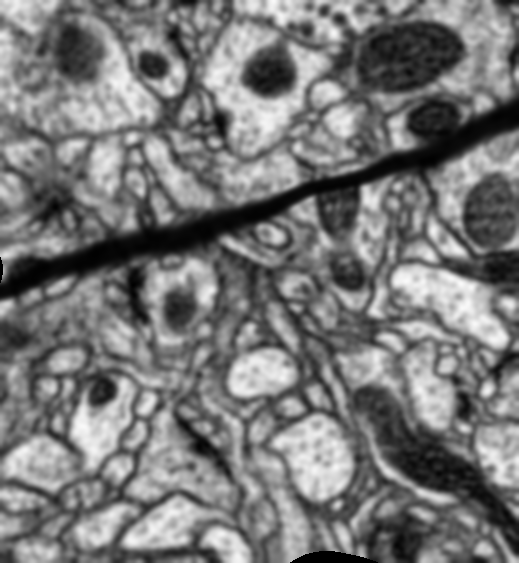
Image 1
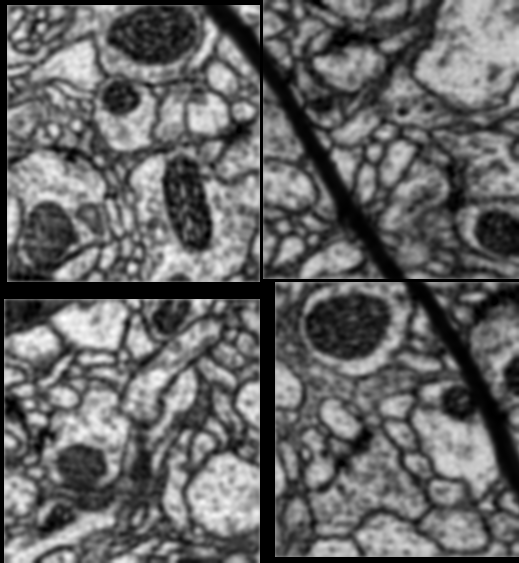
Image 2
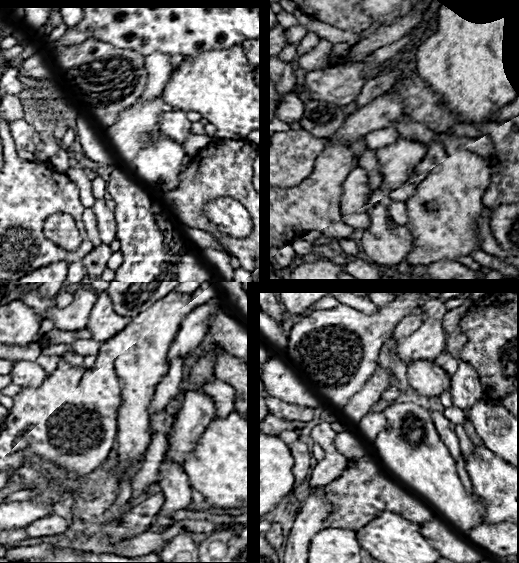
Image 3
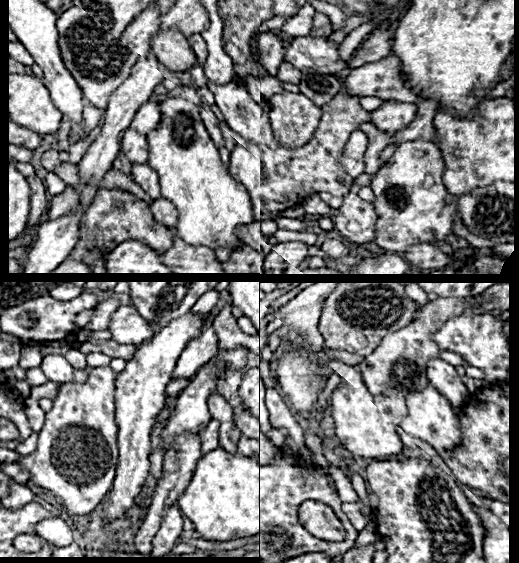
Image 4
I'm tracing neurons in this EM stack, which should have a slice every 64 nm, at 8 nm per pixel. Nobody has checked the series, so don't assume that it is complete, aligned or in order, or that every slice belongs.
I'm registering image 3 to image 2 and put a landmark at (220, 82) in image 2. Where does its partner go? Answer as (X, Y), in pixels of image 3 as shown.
(167, 121)

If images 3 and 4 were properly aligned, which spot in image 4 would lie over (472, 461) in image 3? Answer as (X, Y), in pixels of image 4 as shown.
(235, 159)

